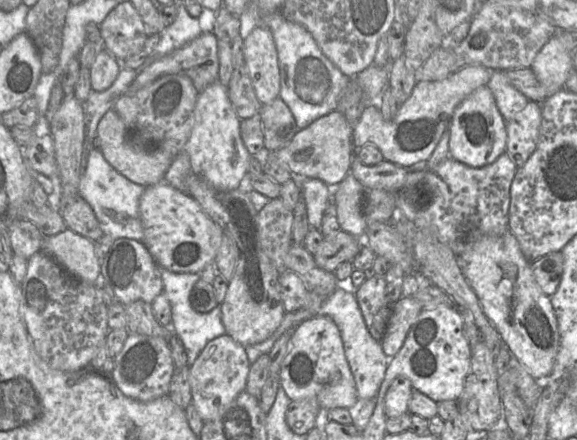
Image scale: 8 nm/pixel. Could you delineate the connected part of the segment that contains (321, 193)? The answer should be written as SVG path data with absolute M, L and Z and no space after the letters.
M303 178L300 183L301 195L305 201L308 223L311 228L320 229L321 221L336 186L327 185L320 179Z

